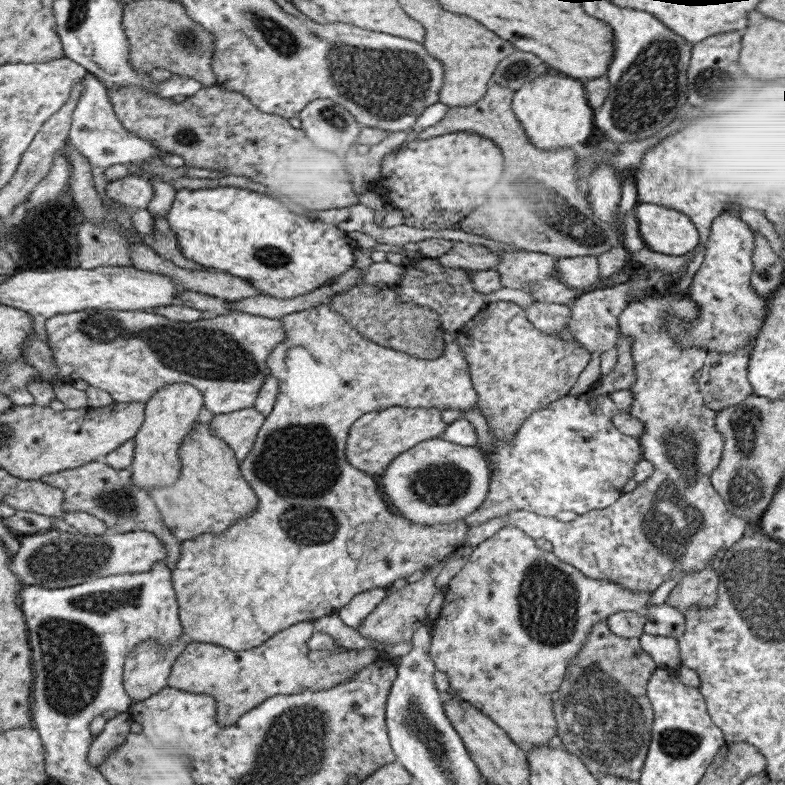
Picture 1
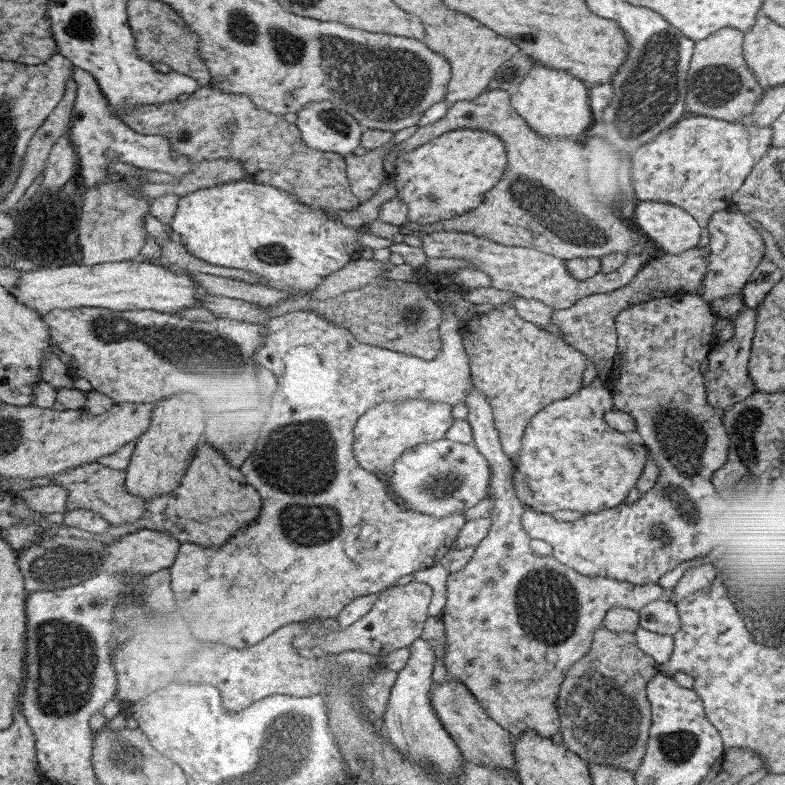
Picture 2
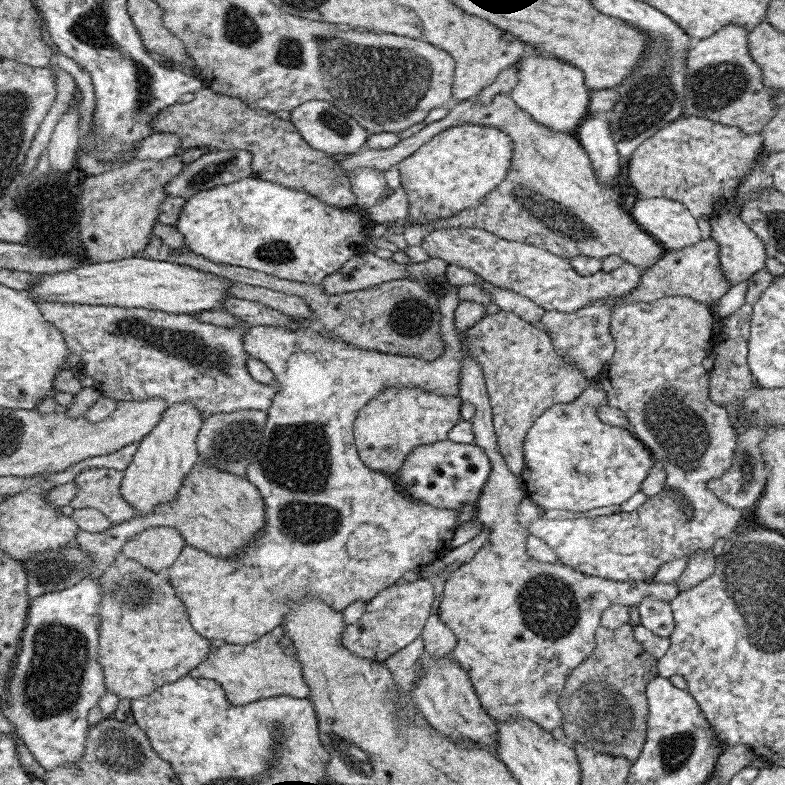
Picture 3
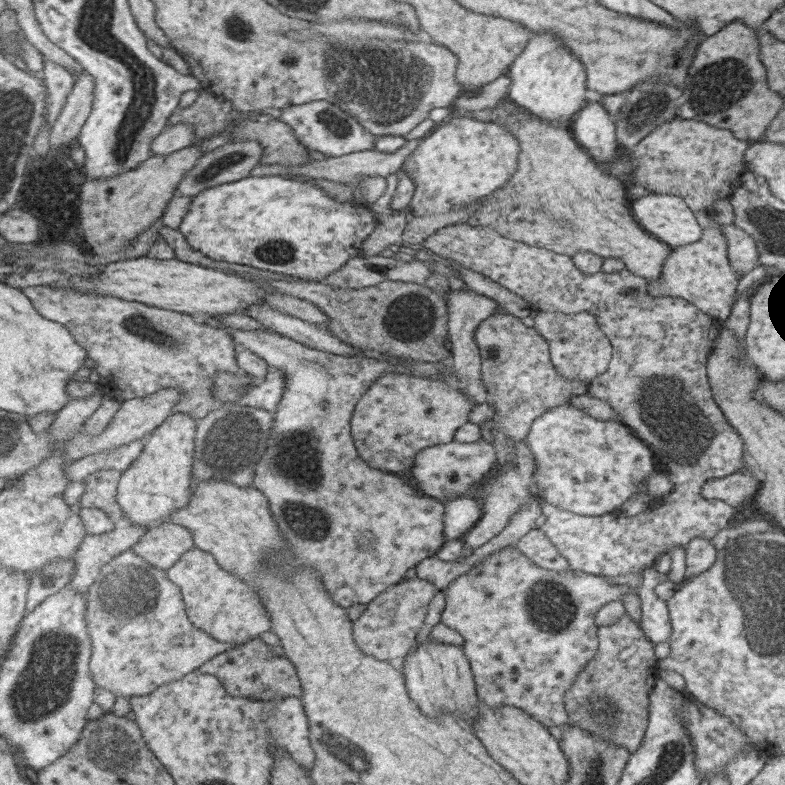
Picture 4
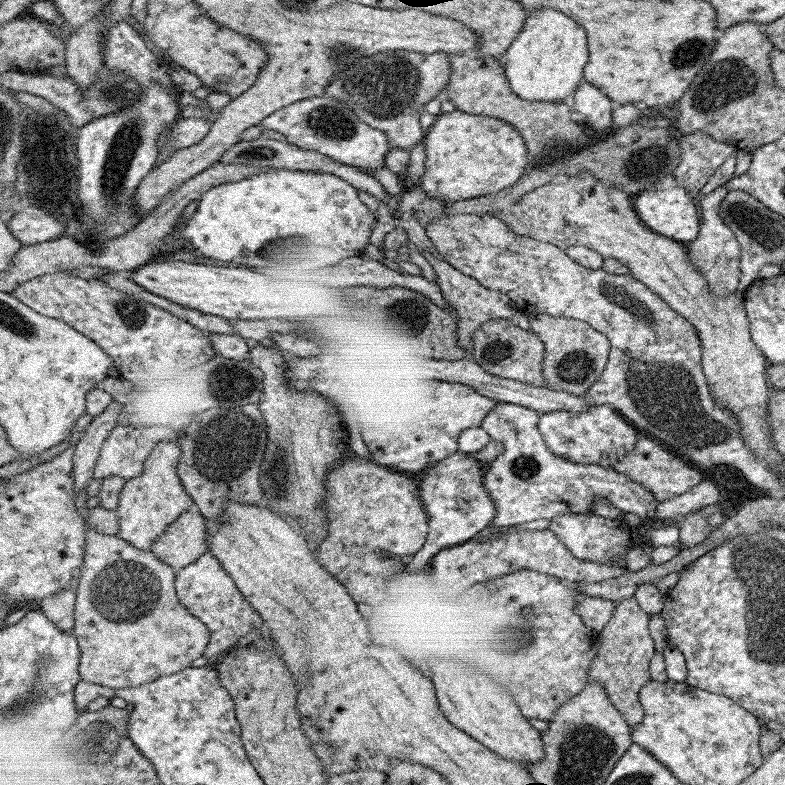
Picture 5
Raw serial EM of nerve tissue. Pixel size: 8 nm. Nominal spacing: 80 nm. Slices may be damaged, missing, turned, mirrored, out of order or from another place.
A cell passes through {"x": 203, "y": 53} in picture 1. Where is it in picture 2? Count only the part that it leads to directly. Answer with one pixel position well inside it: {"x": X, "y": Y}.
{"x": 159, "y": 35}

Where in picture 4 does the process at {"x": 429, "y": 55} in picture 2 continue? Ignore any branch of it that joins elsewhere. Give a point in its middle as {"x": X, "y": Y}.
{"x": 240, "y": 50}

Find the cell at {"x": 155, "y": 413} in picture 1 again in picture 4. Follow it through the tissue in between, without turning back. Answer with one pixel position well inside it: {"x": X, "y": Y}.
{"x": 159, "y": 481}

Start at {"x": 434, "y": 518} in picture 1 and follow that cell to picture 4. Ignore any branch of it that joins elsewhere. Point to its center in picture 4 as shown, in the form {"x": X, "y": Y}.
{"x": 449, "y": 471}

